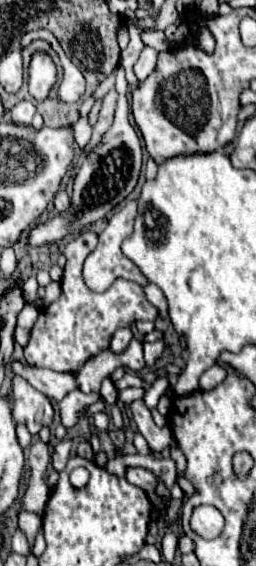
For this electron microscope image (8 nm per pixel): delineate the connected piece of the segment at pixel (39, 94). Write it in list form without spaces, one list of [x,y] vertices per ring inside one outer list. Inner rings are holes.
[[[34,53],[28,65],[28,91],[36,101],[44,101],[50,89],[56,85],[56,63],[48,53]]]

